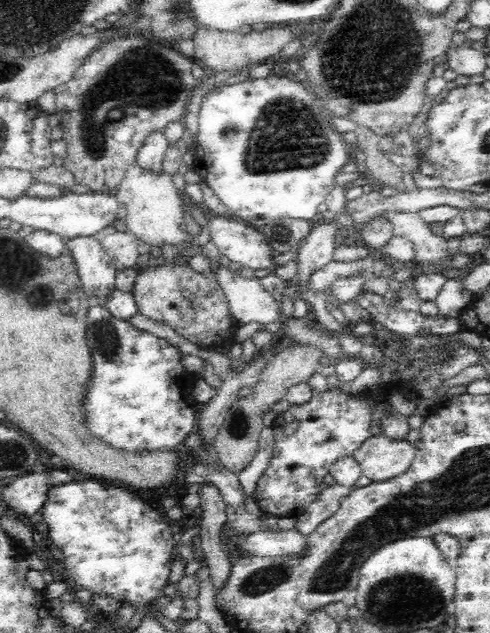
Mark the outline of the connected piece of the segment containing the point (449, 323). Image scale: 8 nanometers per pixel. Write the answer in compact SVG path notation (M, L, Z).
M361 292L359 302L363 308L369 310L373 322L381 322L383 328L397 332L399 336L419 336L421 330L429 330L431 334L455 334L463 332L463 324L459 318L441 316L423 316L421 312L399 308L397 296L381 296L381 294L365 294Z

